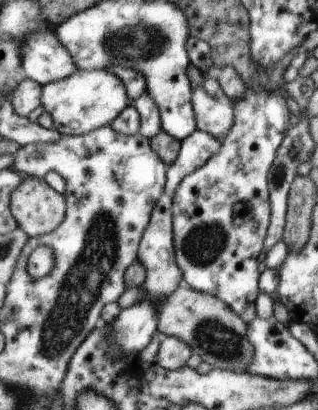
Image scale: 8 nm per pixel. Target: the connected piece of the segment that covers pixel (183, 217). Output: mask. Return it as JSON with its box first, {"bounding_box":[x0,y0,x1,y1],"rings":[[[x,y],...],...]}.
{"bounding_box":[171,85,289,324],"rings":[[[243,85],[243,95],[232,99],[234,127],[221,140],[221,147],[205,165],[185,175],[175,188],[171,202],[172,245],[175,263],[181,271],[182,282],[199,293],[211,294],[224,301],[247,324],[257,315],[258,277],[263,240],[269,223],[270,207],[267,191],[267,171],[275,151],[285,135],[289,111],[279,90]]]}

